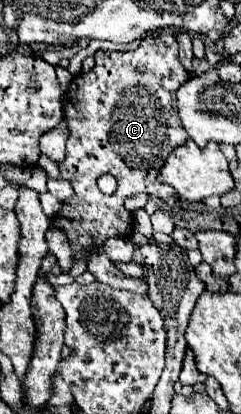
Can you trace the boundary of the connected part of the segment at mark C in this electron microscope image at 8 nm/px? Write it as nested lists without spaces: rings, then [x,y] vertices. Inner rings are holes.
[[[174,35],[144,37],[132,51],[96,51],[94,69],[72,79],[62,101],[70,133],[66,157],[58,163],[58,169],[60,177],[72,185],[74,195],[62,201],[60,211],[52,217],[52,227],[66,233],[72,255],[88,255],[112,237],[130,237],[134,217],[124,207],[124,199],[136,193],[154,197],[172,197],[176,193],[156,177],[168,151],[188,139],[176,115],[176,91],[188,79],[190,73],[178,61]],[[104,173],[118,179],[114,195],[100,195],[96,181]]]

